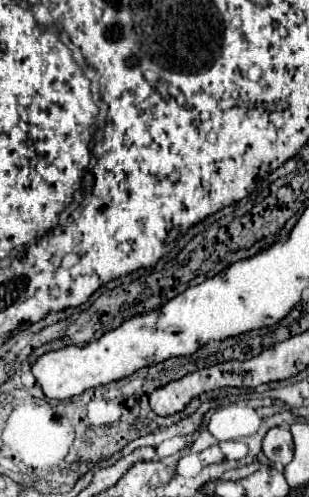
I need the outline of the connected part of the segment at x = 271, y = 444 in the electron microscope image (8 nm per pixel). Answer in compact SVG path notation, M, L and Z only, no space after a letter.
M285 427L269 429L263 439L263 453L277 467L289 465L293 459L293 439L291 439L289 429Z

